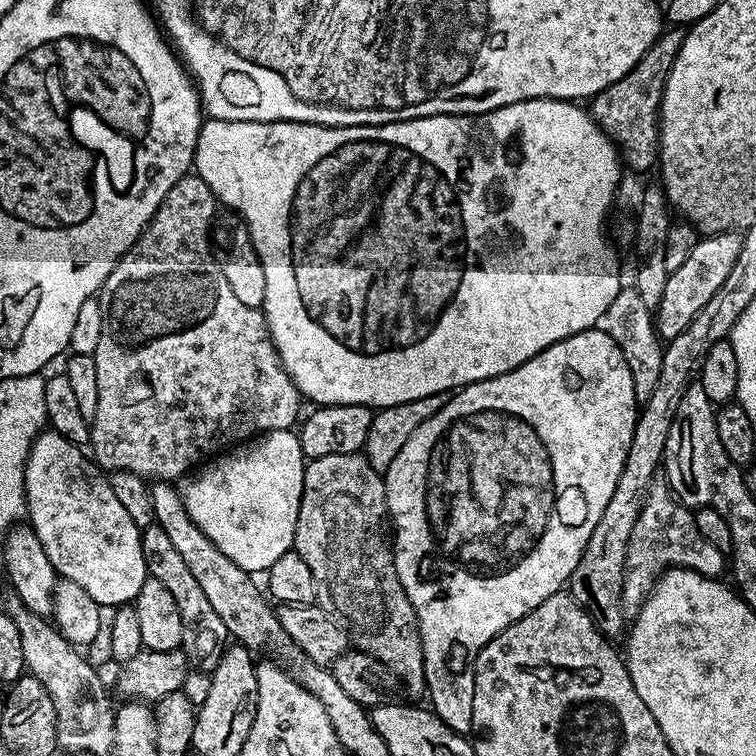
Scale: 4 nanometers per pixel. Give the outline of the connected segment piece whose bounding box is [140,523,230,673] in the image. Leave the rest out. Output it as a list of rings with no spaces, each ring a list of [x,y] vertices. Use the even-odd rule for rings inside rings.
[[[157,523],[152,524],[141,531],[140,541],[142,542],[142,558],[148,567],[149,577],[162,582],[162,586],[170,590],[174,602],[178,602],[178,615],[182,617],[180,648],[186,654],[189,665],[203,672],[212,673],[218,666],[218,662],[222,662],[225,647],[230,640],[222,617],[214,611],[214,605],[207,600],[202,586],[198,586],[198,578],[194,578],[194,573],[186,567],[185,560],[178,555],[178,549],[166,535],[166,530],[162,530]]]

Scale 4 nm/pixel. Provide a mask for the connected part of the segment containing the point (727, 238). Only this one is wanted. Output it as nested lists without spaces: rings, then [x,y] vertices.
[[[739,231],[714,232],[697,239],[690,258],[678,266],[678,270],[669,272],[666,290],[662,290],[662,302],[654,309],[656,334],[661,341],[667,342],[678,338],[698,318],[698,310],[710,302],[710,298],[722,286],[723,280],[730,274],[734,261],[738,258],[738,250],[742,250],[742,235]]]

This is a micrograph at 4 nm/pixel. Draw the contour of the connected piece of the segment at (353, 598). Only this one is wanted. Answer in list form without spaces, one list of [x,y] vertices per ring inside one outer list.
[[[351,452],[350,454],[326,454],[326,458],[318,458],[317,460],[308,460],[302,468],[302,487],[300,490],[300,509],[298,510],[298,522],[292,533],[292,542],[294,550],[302,558],[302,562],[306,562],[306,566],[310,566],[310,574],[314,574],[316,579],[316,603],[320,605],[322,610],[326,610],[326,614],[330,614],[330,618],[334,618],[334,622],[338,622],[338,626],[342,626],[342,630],[348,634],[348,643],[357,652],[369,652],[374,658],[378,658],[378,662],[382,662],[393,674],[396,675],[397,681],[412,696],[423,697],[426,689],[424,686],[424,655],[422,654],[422,642],[420,641],[420,627],[416,621],[416,611],[410,602],[410,598],[406,598],[406,590],[402,586],[402,582],[396,573],[396,562],[394,552],[391,547],[384,545],[384,540],[380,537],[380,523],[386,520],[386,505],[384,503],[384,477],[381,473],[375,472],[370,466],[370,462],[360,452]]]

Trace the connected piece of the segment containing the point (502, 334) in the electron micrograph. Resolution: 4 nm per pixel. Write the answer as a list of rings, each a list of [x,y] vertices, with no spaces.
[[[523,100],[523,101],[522,101],[522,102],[514,102],[514,103],[513,103],[513,104],[511,104],[511,105],[510,105],[510,106],[502,106],[502,107],[501,107],[501,108],[495,108],[495,110],[494,110],[494,111],[492,111],[492,112],[489,112],[489,113],[487,113],[487,114],[485,114],[485,115],[482,115],[482,116],[423,116],[423,117],[422,117],[422,118],[418,118],[418,119],[417,119],[417,120],[399,120],[399,121],[398,121],[398,122],[394,122],[394,123],[393,123],[393,124],[363,124],[363,125],[362,125],[362,126],[346,126],[346,127],[345,127],[345,128],[327,128],[327,127],[326,127],[326,125],[324,125],[324,124],[303,124],[303,123],[302,123],[302,122],[234,122],[234,121],[233,121],[233,120],[213,120],[213,119],[211,119],[211,118],[208,118],[208,119],[205,119],[205,121],[204,121],[204,123],[203,123],[203,124],[201,124],[201,126],[200,126],[200,133],[199,133],[199,134],[198,134],[198,142],[197,142],[197,143],[196,143],[196,158],[195,158],[195,161],[194,161],[194,172],[195,172],[195,175],[198,175],[198,176],[200,176],[200,177],[201,177],[201,178],[203,178],[203,179],[204,179],[204,181],[205,181],[205,182],[206,182],[206,186],[210,186],[210,190],[211,190],[211,191],[212,191],[212,192],[213,192],[213,194],[215,194],[215,196],[216,196],[216,199],[217,199],[217,201],[219,201],[219,203],[220,203],[220,204],[221,204],[221,205],[223,205],[223,207],[224,207],[224,208],[225,208],[225,209],[228,209],[228,210],[231,210],[231,211],[233,211],[233,212],[235,212],[235,213],[237,213],[237,214],[238,214],[238,215],[239,215],[239,217],[240,217],[240,219],[241,219],[241,220],[243,220],[243,221],[244,221],[244,225],[246,225],[246,226],[247,226],[247,228],[248,228],[248,233],[249,233],[249,234],[250,234],[250,238],[251,238],[251,239],[252,239],[252,245],[253,245],[253,246],[254,246],[254,250],[255,250],[255,251],[256,251],[256,254],[257,254],[257,256],[258,256],[258,258],[259,258],[259,259],[260,259],[260,262],[261,262],[261,264],[262,264],[262,274],[264,274],[264,275],[265,275],[265,276],[266,276],[266,298],[265,298],[265,299],[264,299],[264,306],[263,306],[263,309],[262,309],[262,311],[263,311],[263,313],[264,313],[264,320],[265,320],[265,321],[266,321],[266,322],[267,322],[267,323],[268,323],[268,329],[269,329],[269,330],[270,330],[270,334],[271,334],[271,335],[272,335],[272,341],[273,341],[273,342],[274,342],[274,346],[275,346],[275,347],[276,347],[276,349],[277,349],[277,350],[278,350],[278,354],[279,354],[279,355],[280,355],[280,360],[281,360],[281,362],[283,362],[283,364],[284,364],[284,369],[286,369],[286,370],[287,370],[287,372],[288,372],[288,373],[289,373],[289,374],[290,374],[290,378],[291,378],[291,379],[292,379],[292,380],[293,380],[293,381],[294,381],[294,382],[295,382],[295,384],[296,384],[296,385],[297,385],[297,386],[298,386],[298,390],[299,390],[299,391],[300,391],[300,394],[301,394],[301,397],[303,397],[303,399],[304,399],[304,400],[305,400],[305,401],[308,401],[308,400],[313,400],[313,401],[312,401],[312,402],[311,402],[311,403],[312,403],[312,404],[313,404],[313,405],[316,405],[316,406],[323,406],[323,405],[325,405],[325,404],[366,404],[366,405],[368,405],[368,407],[369,407],[369,408],[371,408],[371,409],[373,409],[373,410],[379,410],[379,409],[382,409],[382,408],[389,408],[389,407],[390,407],[390,406],[394,406],[394,405],[395,405],[395,404],[401,404],[401,403],[402,403],[402,402],[410,402],[410,401],[411,401],[411,400],[413,400],[413,399],[414,399],[414,398],[426,398],[426,397],[427,397],[427,396],[429,396],[429,395],[430,395],[430,394],[438,394],[438,393],[439,393],[439,392],[442,392],[442,393],[445,393],[445,394],[448,394],[448,393],[451,393],[451,392],[452,392],[452,391],[453,391],[453,390],[459,390],[459,389],[461,389],[461,388],[463,388],[463,387],[464,387],[464,385],[466,385],[466,384],[472,384],[472,383],[474,383],[474,382],[475,382],[475,380],[485,380],[485,379],[486,379],[486,378],[494,378],[494,377],[495,377],[495,376],[497,376],[497,375],[498,375],[498,374],[506,374],[506,373],[507,373],[507,372],[509,372],[509,371],[510,371],[510,370],[514,370],[514,369],[515,369],[515,368],[517,368],[517,367],[518,367],[518,366],[522,366],[522,365],[523,365],[523,364],[524,364],[524,363],[525,363],[525,362],[527,362],[527,360],[529,360],[529,359],[530,359],[530,358],[534,358],[534,357],[535,357],[535,356],[536,356],[536,355],[538,355],[538,353],[540,353],[540,352],[541,352],[541,351],[542,351],[542,350],[546,350],[546,349],[547,349],[547,348],[549,348],[549,347],[550,347],[550,346],[554,346],[554,345],[555,345],[555,344],[557,344],[557,343],[558,343],[558,342],[562,342],[562,341],[563,341],[563,340],[565,340],[565,339],[566,339],[566,338],[570,338],[570,337],[571,337],[571,336],[573,336],[573,335],[574,335],[574,334],[578,334],[578,333],[579,333],[579,332],[587,332],[587,331],[588,331],[588,329],[589,329],[589,328],[595,328],[595,327],[597,327],[597,324],[598,324],[598,321],[600,321],[600,320],[601,320],[601,319],[602,319],[602,317],[603,317],[603,316],[604,316],[604,312],[605,312],[605,311],[606,311],[606,310],[610,310],[610,302],[614,302],[614,298],[615,298],[615,297],[616,297],[616,295],[617,295],[617,294],[618,294],[618,293],[619,293],[619,292],[620,292],[620,290],[621,290],[621,287],[622,287],[622,281],[620,281],[620,260],[619,260],[619,258],[618,258],[618,257],[616,257],[616,252],[615,252],[615,250],[614,250],[614,249],[612,249],[612,244],[611,244],[611,242],[610,242],[610,241],[608,241],[608,240],[607,240],[607,238],[606,238],[606,237],[604,237],[604,219],[606,219],[606,218],[607,218],[607,216],[608,216],[608,211],[610,211],[610,210],[611,210],[611,208],[612,208],[612,199],[614,199],[614,198],[615,198],[615,196],[616,196],[616,187],[618,187],[618,186],[619,186],[619,184],[620,184],[620,168],[621,168],[621,169],[622,169],[622,161],[621,161],[621,158],[620,158],[620,154],[619,154],[619,152],[617,152],[617,151],[616,151],[616,145],[615,145],[615,144],[613,144],[613,142],[612,142],[612,140],[611,140],[611,138],[610,138],[610,137],[609,137],[609,136],[607,136],[607,135],[606,135],[606,133],[604,133],[604,132],[603,132],[603,130],[601,130],[601,128],[600,128],[600,125],[598,125],[598,124],[596,124],[596,123],[594,123],[594,122],[593,122],[593,121],[592,121],[592,117],[591,117],[591,115],[589,115],[589,113],[588,113],[588,112],[587,112],[587,111],[585,111],[585,109],[584,109],[584,112],[583,112],[583,110],[582,110],[582,109],[580,109],[580,108],[583,108],[583,107],[581,107],[581,105],[580,105],[580,104],[579,104],[579,103],[576,103],[576,102],[573,102],[573,101],[570,101],[570,100]]]

